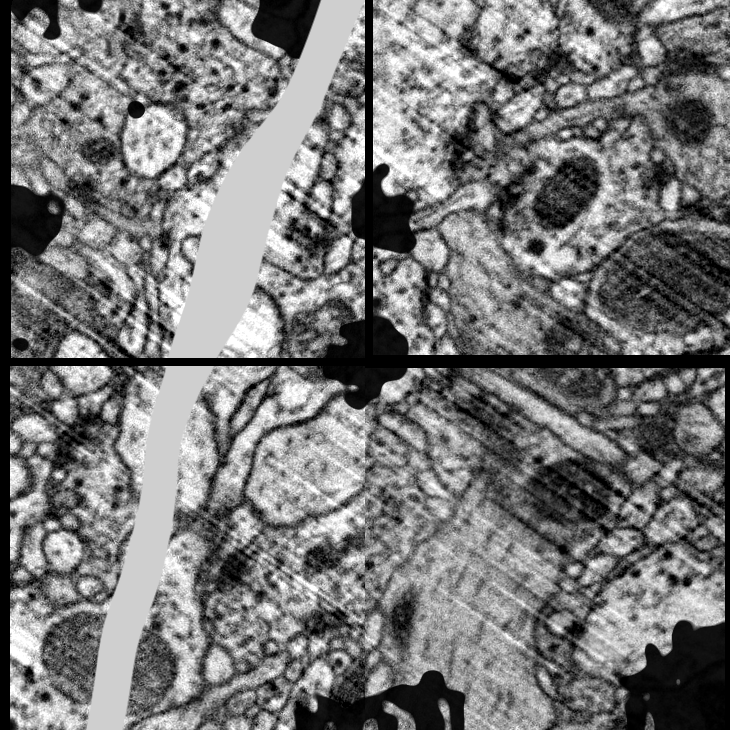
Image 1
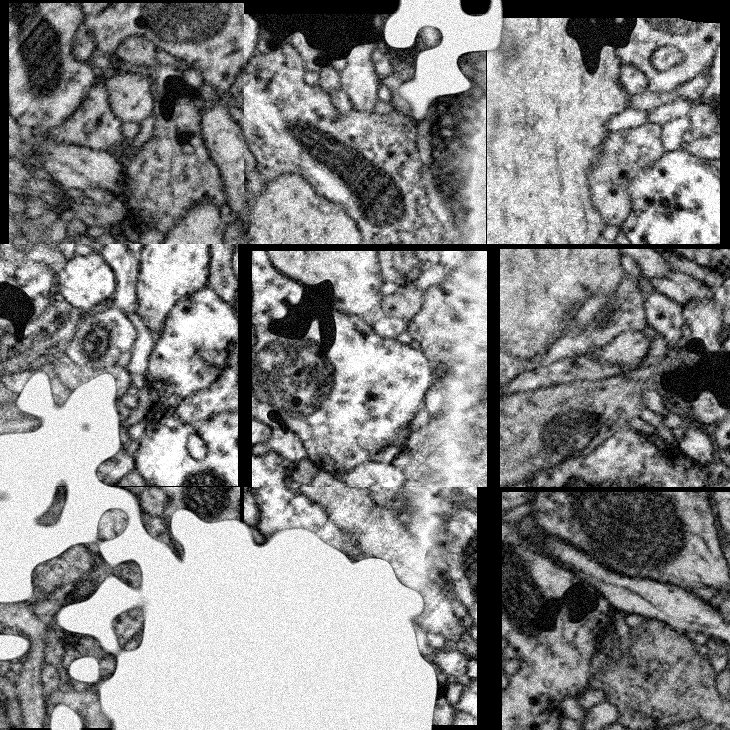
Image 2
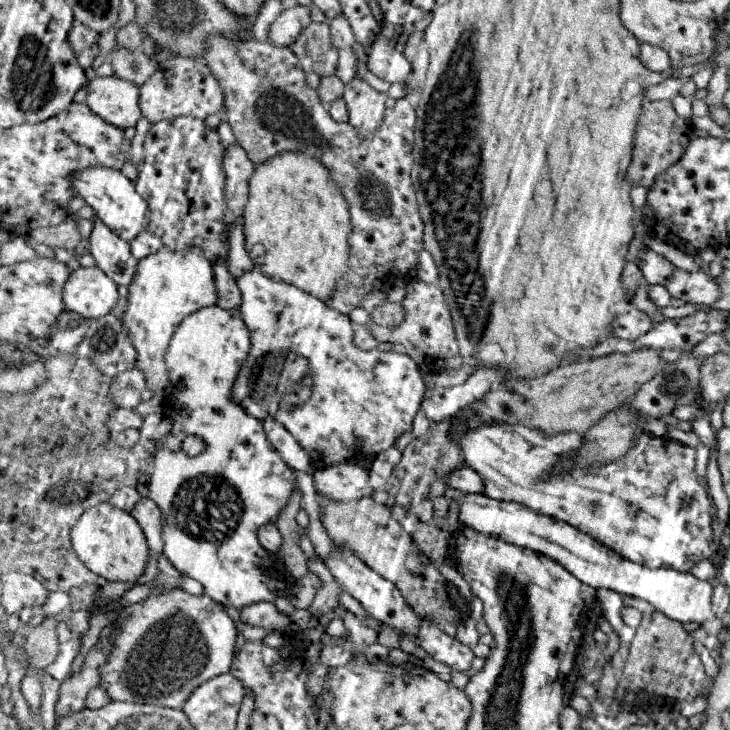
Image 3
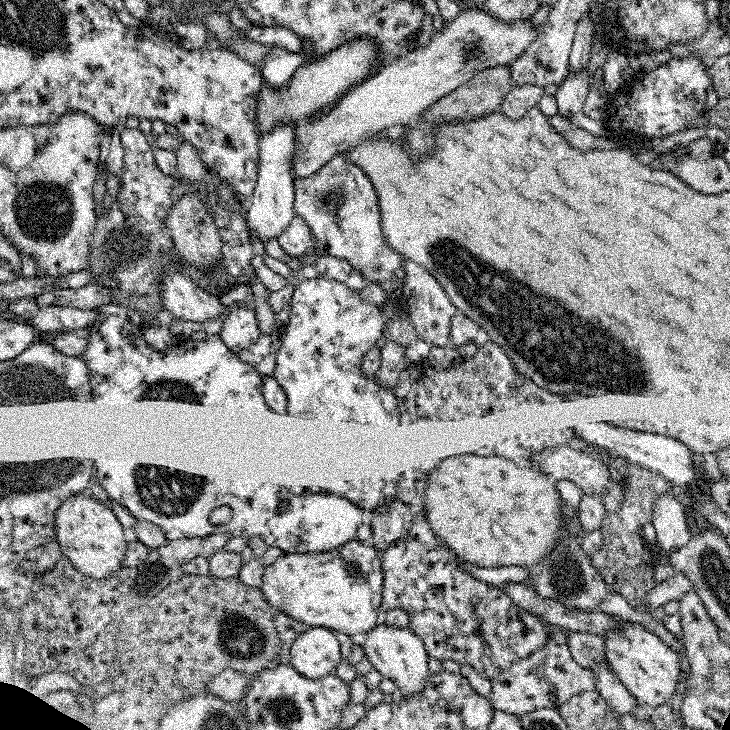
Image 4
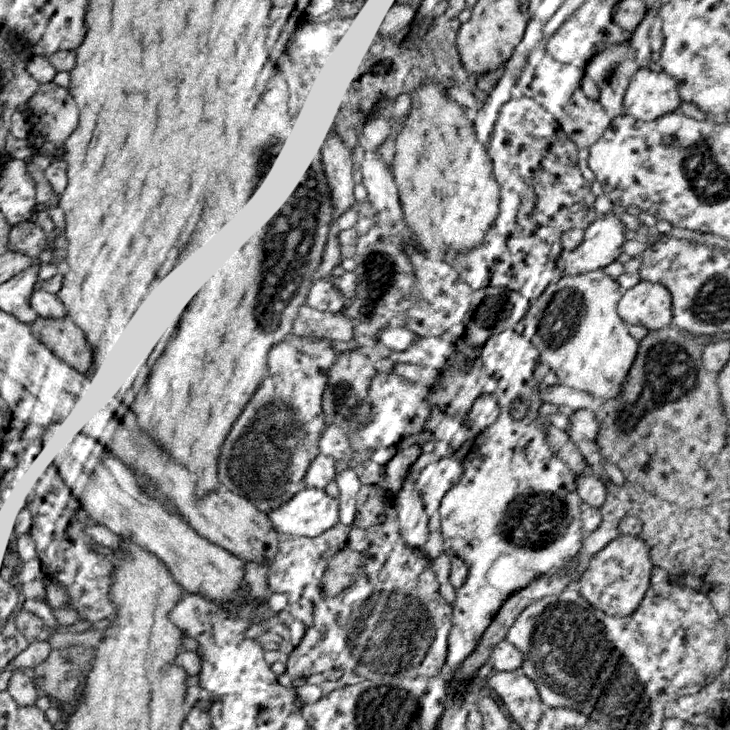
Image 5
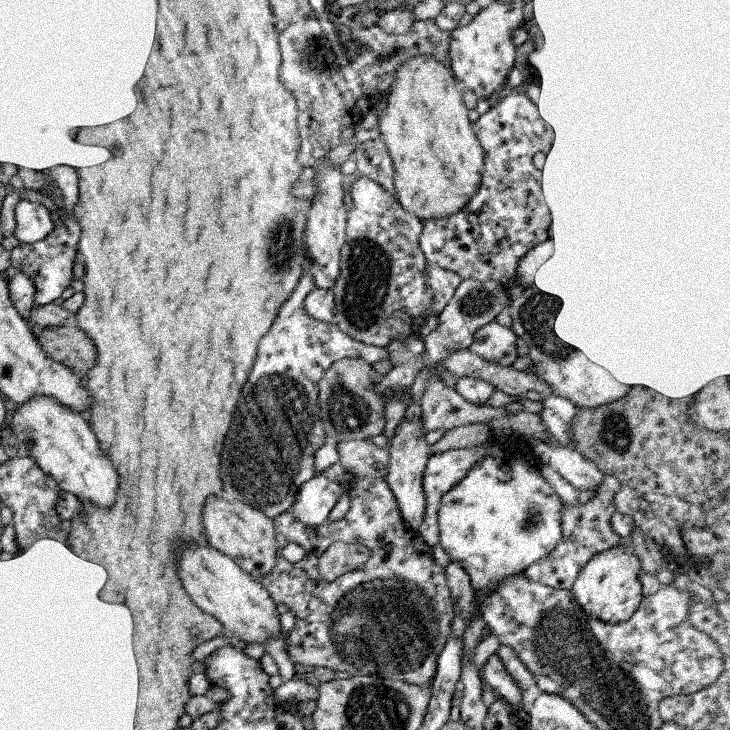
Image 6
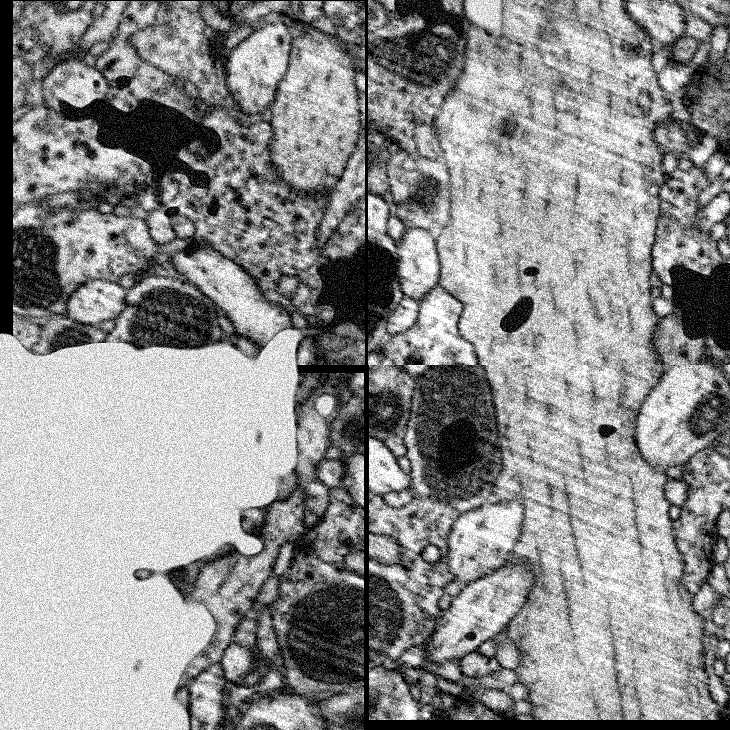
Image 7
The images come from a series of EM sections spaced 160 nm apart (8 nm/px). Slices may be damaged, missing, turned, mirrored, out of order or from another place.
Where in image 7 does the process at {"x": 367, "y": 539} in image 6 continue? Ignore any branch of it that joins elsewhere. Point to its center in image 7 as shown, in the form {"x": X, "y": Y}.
{"x": 340, "y": 632}

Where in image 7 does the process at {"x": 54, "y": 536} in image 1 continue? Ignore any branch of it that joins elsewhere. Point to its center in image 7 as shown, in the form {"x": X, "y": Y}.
{"x": 74, "y": 86}

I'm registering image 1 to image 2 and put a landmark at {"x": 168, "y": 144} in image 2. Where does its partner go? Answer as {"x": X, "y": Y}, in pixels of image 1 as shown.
{"x": 105, "y": 518}

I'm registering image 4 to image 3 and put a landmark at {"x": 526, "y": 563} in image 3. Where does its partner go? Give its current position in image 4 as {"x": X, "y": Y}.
{"x": 250, "y": 123}

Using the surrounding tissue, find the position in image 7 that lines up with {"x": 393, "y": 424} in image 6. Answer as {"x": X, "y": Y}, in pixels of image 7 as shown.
{"x": 334, "y": 431}

